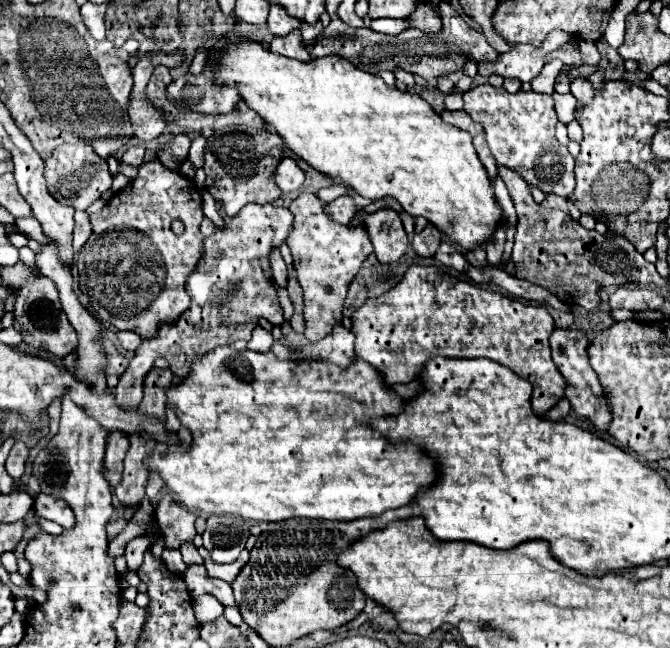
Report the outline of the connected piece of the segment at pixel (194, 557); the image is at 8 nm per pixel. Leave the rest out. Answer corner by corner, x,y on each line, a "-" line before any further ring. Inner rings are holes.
184,542
180,546
180,552
182,552
182,558
186,564
202,564
202,556
198,554
198,548
192,542

